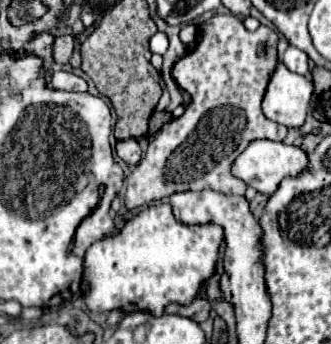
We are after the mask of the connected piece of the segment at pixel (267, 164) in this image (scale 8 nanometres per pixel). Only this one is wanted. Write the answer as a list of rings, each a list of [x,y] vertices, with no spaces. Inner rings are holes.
[[[253,141],[231,165],[231,173],[245,181],[245,185],[253,187],[259,193],[271,195],[277,189],[277,183],[281,183],[281,179],[285,177],[293,177],[297,173],[301,173],[307,167],[307,155],[303,153],[303,149],[293,147],[293,145],[285,145],[285,143],[277,143],[277,141]]]

